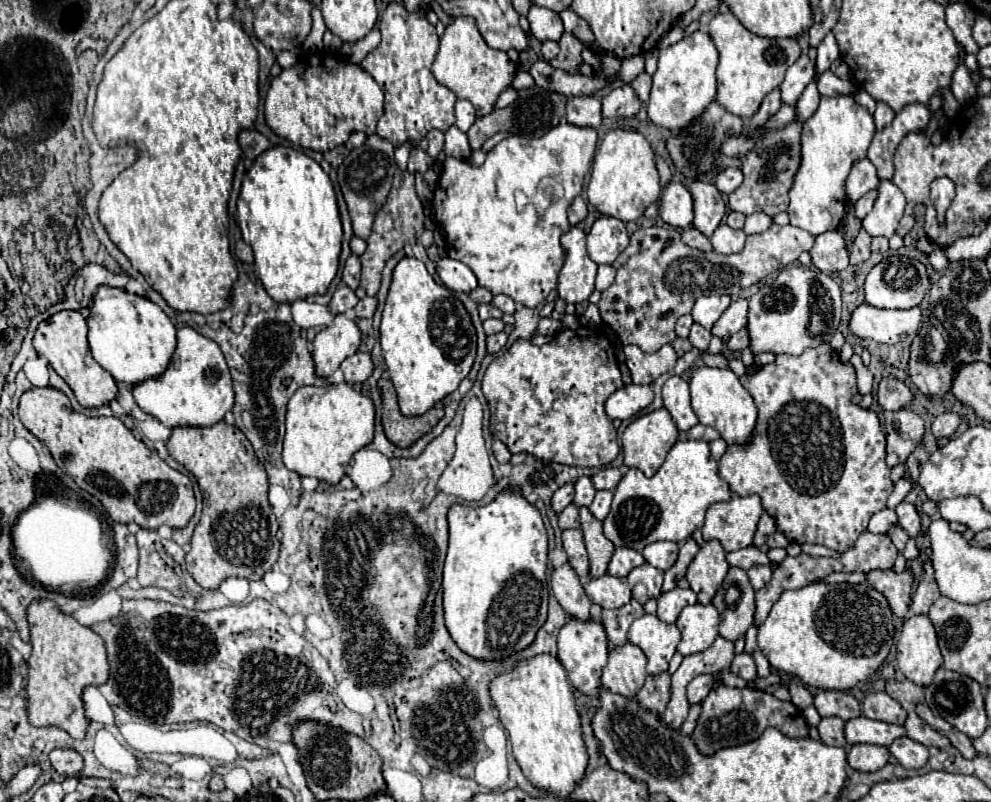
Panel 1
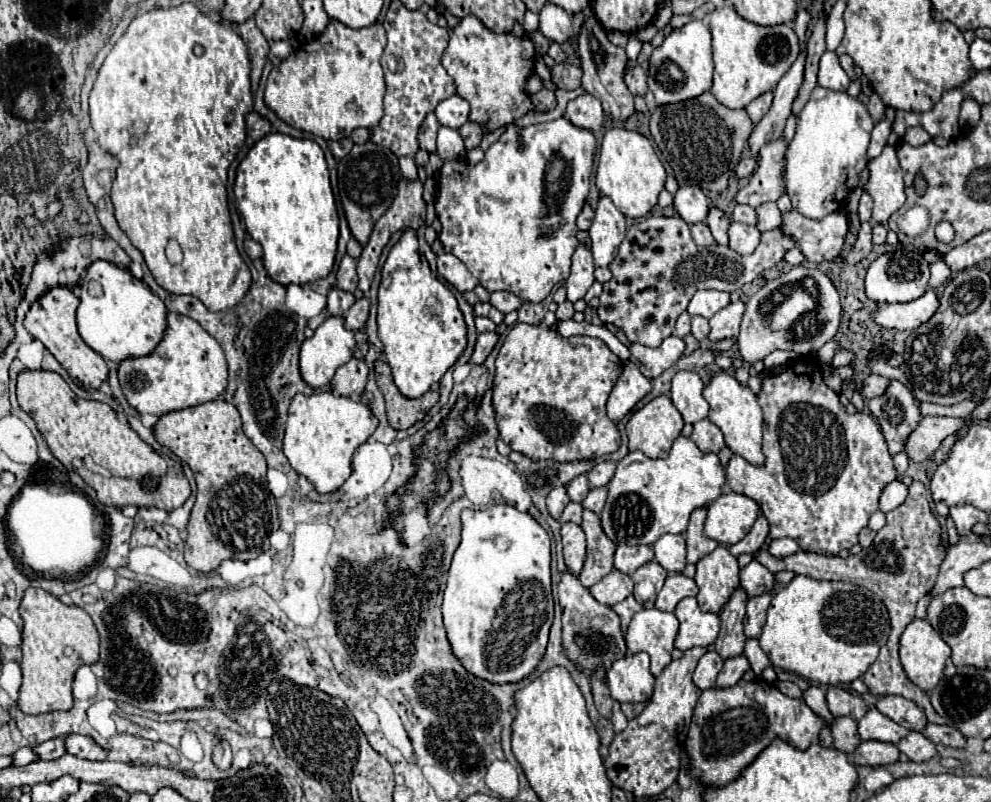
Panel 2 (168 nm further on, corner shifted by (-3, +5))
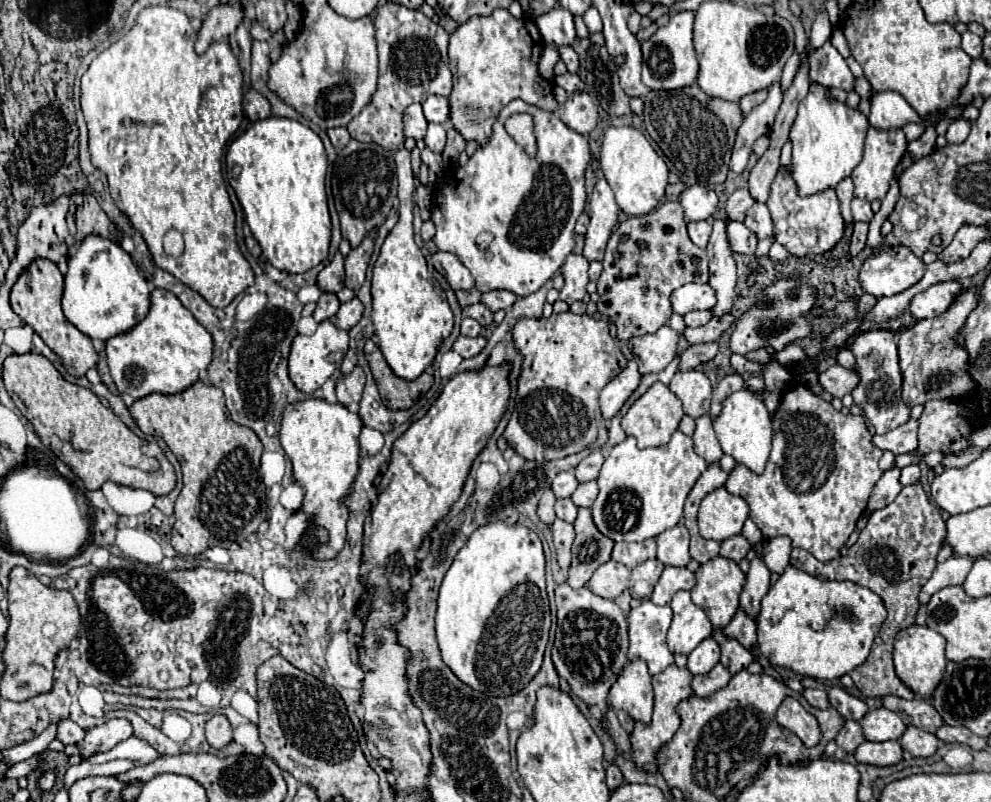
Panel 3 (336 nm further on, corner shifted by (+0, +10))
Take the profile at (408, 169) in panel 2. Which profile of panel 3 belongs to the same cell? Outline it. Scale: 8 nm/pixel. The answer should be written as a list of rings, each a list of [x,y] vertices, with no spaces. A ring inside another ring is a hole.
[[[398,150],[394,154],[398,174],[398,200],[400,220],[386,236],[380,256],[374,264],[372,276],[372,322],[374,334],[378,336],[378,348],[396,376],[404,380],[418,378],[426,366],[432,364],[436,350],[444,338],[452,332],[454,318],[446,302],[446,294],[440,284],[432,278],[426,268],[426,260],[414,242],[412,234],[412,192],[414,176],[410,168],[410,152]]]

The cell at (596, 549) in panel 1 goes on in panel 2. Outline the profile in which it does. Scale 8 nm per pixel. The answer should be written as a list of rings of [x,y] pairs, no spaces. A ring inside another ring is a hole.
[[[589,509],[583,511],[581,527],[587,535],[587,559],[585,559],[585,567],[579,575],[579,579],[585,587],[591,587],[597,581],[601,581],[607,573],[613,571],[615,543],[609,541],[609,537],[605,537],[599,515]]]

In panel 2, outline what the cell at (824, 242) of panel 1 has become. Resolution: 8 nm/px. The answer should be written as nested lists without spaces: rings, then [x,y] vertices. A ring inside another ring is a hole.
[[[797,211],[783,215],[783,229],[793,235],[807,261],[833,261],[841,255],[847,235],[847,219],[843,213],[831,213],[821,221],[811,221]]]

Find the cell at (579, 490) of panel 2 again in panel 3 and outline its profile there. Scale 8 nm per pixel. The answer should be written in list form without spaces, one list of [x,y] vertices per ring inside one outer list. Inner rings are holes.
[[[558,472],[554,476],[550,488],[552,488],[552,492],[554,492],[556,498],[568,498],[568,496],[574,494],[576,486],[578,486],[578,480],[574,478],[572,472]]]

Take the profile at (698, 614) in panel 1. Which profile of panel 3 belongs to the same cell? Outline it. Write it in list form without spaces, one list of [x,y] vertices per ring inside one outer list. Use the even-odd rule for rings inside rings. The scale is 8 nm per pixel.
[[[688,590],[676,592],[670,606],[674,618],[668,628],[668,648],[672,654],[690,654],[706,636],[712,634],[712,624],[704,610],[690,600]]]

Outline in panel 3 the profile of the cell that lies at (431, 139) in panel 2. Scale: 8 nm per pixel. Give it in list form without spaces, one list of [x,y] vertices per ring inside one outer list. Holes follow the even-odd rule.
[[[410,104],[410,108],[406,108],[406,112],[404,112],[402,122],[404,122],[404,136],[410,136],[414,140],[422,140],[426,136],[428,122],[422,114],[420,104]]]

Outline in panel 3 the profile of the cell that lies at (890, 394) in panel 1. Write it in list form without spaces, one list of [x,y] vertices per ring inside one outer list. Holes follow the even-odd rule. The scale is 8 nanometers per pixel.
[[[834,364],[818,376],[818,384],[834,398],[842,398],[846,392],[852,392],[852,388],[858,384],[858,376],[856,372]]]

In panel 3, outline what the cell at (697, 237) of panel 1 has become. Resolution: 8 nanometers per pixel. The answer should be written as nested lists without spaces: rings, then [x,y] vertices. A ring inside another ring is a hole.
[[[710,220],[690,222],[690,224],[688,224],[688,236],[690,236],[690,240],[692,240],[696,246],[700,246],[700,248],[704,248],[704,246],[708,244],[708,240],[710,240],[710,232],[712,232],[712,224],[710,224]]]

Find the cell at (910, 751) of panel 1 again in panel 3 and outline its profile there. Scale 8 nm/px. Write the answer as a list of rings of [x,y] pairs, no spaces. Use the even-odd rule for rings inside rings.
[[[916,726],[906,728],[904,736],[900,738],[900,744],[906,752],[910,752],[912,756],[918,756],[918,758],[928,758],[938,750],[938,738]]]

